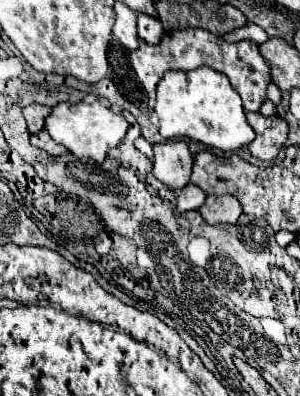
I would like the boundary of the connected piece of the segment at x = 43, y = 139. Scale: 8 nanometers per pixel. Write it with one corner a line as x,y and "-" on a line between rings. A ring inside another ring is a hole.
40,130
38,134
30,136
30,142
32,142
36,148
42,148
44,152
48,152
48,154
52,154
52,156
60,156
60,154
66,152
66,148
62,148
60,144
56,144
56,142
50,138
48,130

